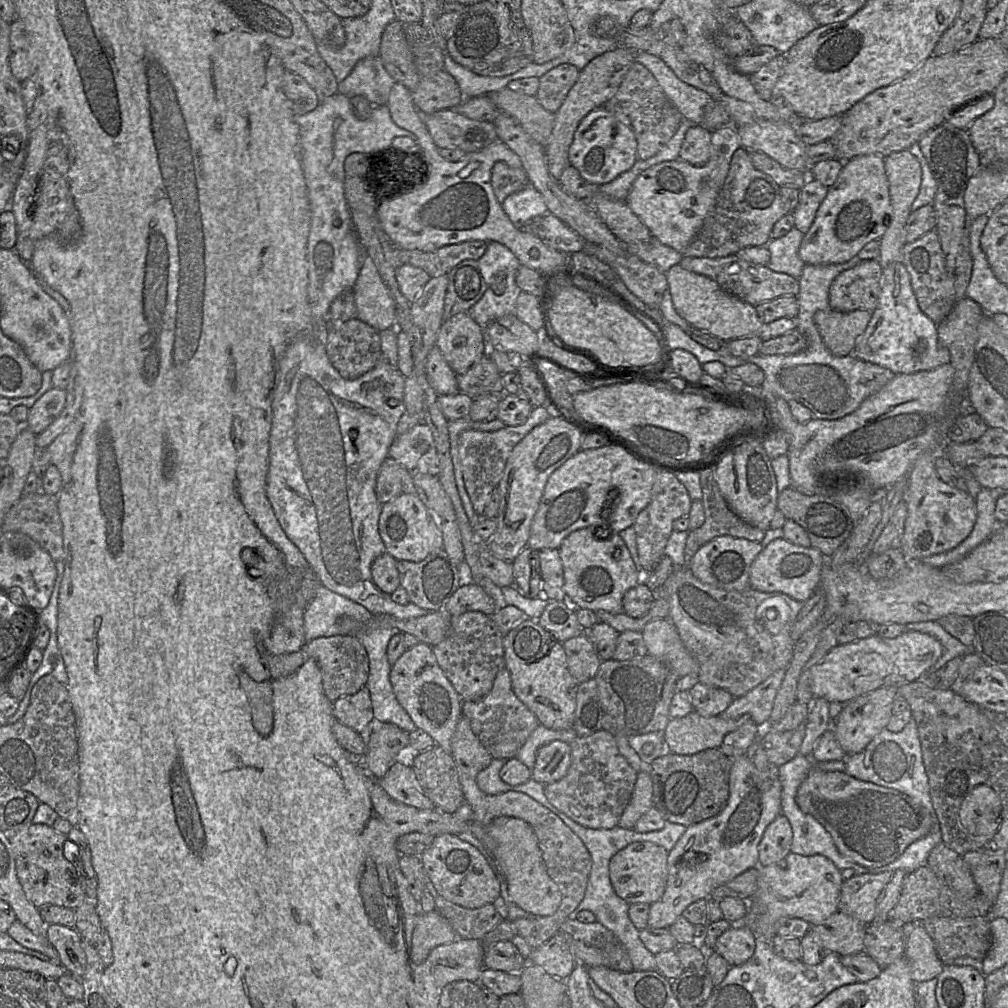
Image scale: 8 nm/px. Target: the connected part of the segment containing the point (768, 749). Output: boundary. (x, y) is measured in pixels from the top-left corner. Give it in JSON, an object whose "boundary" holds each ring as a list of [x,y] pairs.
{"boundary":[[[805,724],[794,730],[765,734],[762,745],[771,766],[781,766],[796,757],[804,736]]]}

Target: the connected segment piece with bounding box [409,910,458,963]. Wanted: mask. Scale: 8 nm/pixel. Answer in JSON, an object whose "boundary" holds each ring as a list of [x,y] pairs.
{"boundary":[[[436,910],[420,912],[415,920],[409,957],[414,963],[422,963],[432,948],[452,943],[457,938],[449,922]]]}

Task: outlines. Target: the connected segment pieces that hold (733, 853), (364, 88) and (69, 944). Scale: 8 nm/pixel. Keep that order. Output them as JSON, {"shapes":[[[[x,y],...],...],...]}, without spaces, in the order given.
{"shapes":[[[[746,754],[732,758],[729,799],[726,807],[716,816],[688,826],[667,857],[667,883],[662,897],[650,904],[649,928],[669,928],[683,911],[700,899],[708,899],[712,891],[759,863],[758,845],[766,827],[781,813],[782,785],[774,768],[758,770]]],[[[379,56],[361,59],[350,74],[338,84],[338,93],[349,98],[364,96],[373,106],[387,105],[394,79]]],[[[47,924],[44,935],[56,949],[60,963],[67,969],[68,973],[80,979],[85,969],[86,957],[79,932],[75,928]]]]}

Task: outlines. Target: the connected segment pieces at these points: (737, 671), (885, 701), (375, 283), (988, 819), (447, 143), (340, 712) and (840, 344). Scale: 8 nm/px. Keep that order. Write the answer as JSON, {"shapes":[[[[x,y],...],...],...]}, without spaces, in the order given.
{"shapes":[[[[688,567],[676,568],[655,593],[669,602],[669,619],[685,648],[698,662],[698,680],[702,684],[724,689],[736,698],[747,694],[777,670],[788,667],[795,644],[791,628],[803,603],[780,592],[760,592],[751,587],[743,591],[719,589],[701,582]]],[[[893,686],[881,687],[855,698],[847,703],[837,719],[832,721],[832,729],[836,739],[847,755],[862,752],[873,738],[886,728],[893,715],[892,707],[897,688]]],[[[363,250],[363,263],[353,287],[357,318],[377,331],[396,328],[394,300],[374,261]]],[[[980,784],[963,800],[959,817],[974,842],[989,846],[1001,823],[1001,810],[998,794],[990,786]]],[[[452,109],[422,115],[422,119],[439,149],[461,149],[465,153],[473,153],[483,150],[498,139],[494,123],[473,120]]],[[[363,687],[356,694],[340,697],[332,703],[332,713],[340,724],[365,735],[374,723],[369,690]]],[[[819,310],[813,320],[826,348],[835,356],[852,354],[858,338],[864,333],[872,312]]]]}

